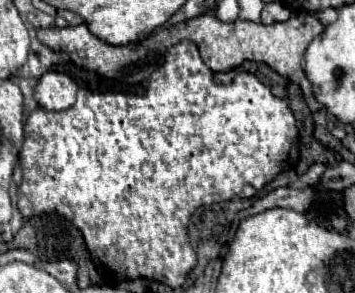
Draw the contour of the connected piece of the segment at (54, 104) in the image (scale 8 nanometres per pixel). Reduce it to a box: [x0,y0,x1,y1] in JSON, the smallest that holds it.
[35,71,77,111]

